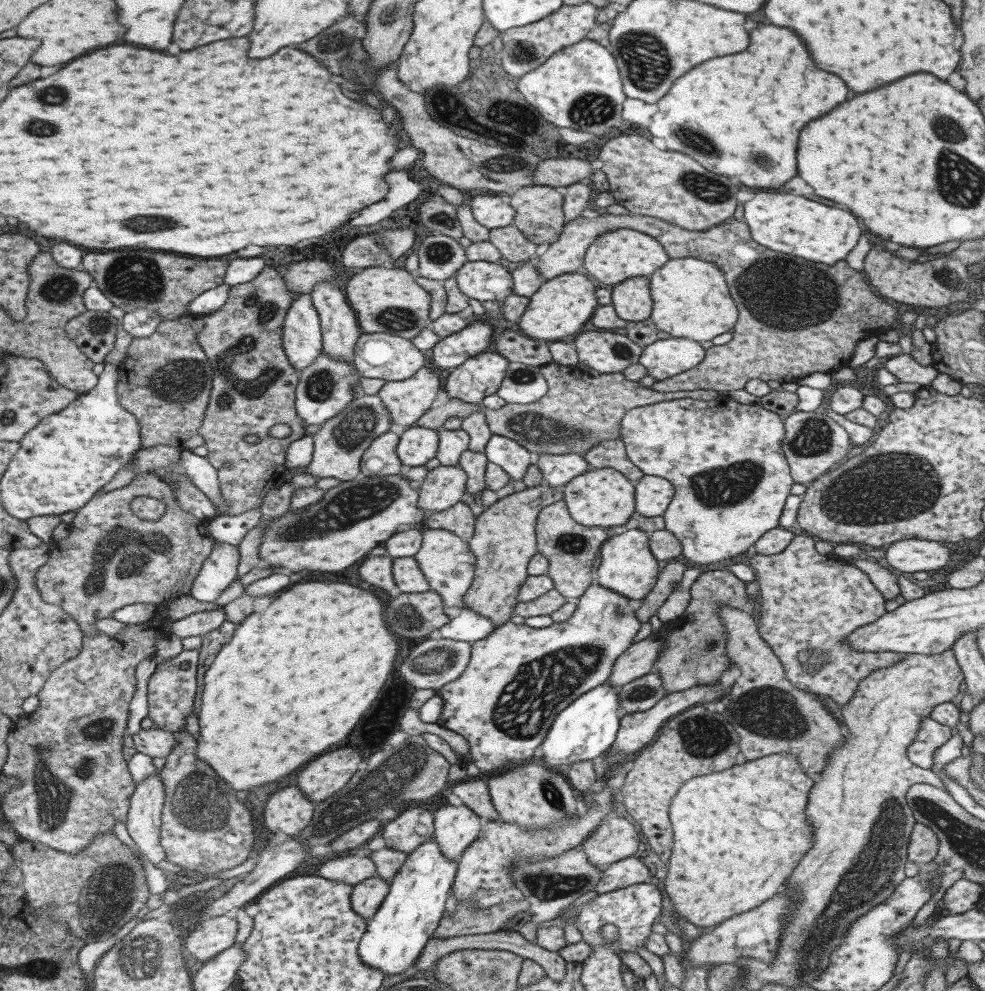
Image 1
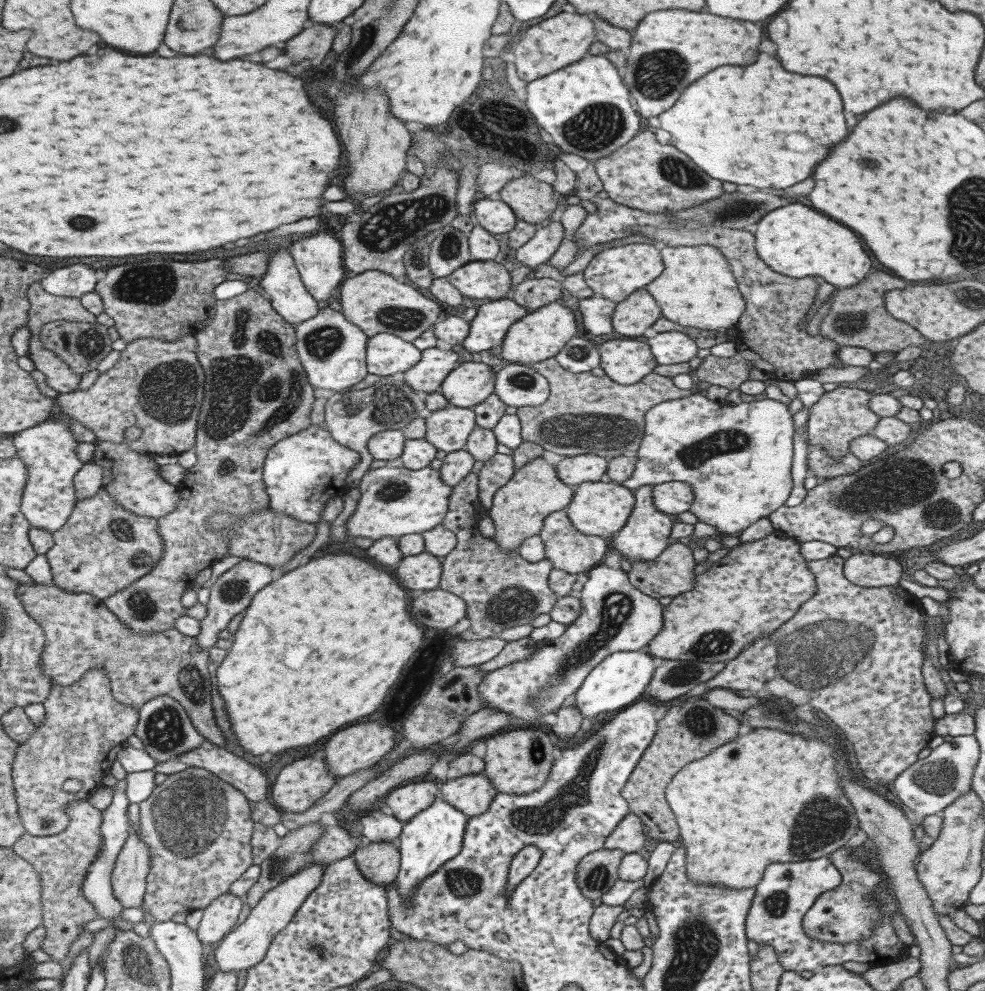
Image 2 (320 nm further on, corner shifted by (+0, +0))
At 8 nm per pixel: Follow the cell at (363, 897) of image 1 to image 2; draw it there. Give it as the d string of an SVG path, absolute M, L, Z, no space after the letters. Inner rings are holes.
M375 841L353 851L356 867L360 873L376 885L384 886L396 880L400 854L397 842Z

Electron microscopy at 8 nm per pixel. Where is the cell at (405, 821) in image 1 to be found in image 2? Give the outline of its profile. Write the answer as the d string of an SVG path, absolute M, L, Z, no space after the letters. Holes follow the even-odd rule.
M418 781L391 789L385 796L385 804L399 822L407 822L417 812L428 807L439 794L439 785L430 781Z

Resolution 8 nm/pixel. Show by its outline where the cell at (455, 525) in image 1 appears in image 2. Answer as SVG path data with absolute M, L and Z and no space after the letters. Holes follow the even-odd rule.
M469 473L465 478L462 478L457 486L452 488L451 495L447 499L447 513L441 521L441 526L445 530L455 534L456 546L441 560L442 571L438 588L456 594L465 601L465 618L469 620L470 627L458 637L467 641L496 636L497 633L501 633L505 629L530 624L540 614L548 614L559 597L548 587L548 574L552 569L549 560L542 558L539 562L527 562L520 558L517 552L501 552L493 537L483 537L478 532L477 521L485 511L478 501L477 480L476 474Z

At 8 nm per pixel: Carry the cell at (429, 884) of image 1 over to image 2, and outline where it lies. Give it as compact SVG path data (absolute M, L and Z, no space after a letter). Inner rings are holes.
M437 794L428 807L417 812L413 818L403 824L396 838L400 865L395 882L404 907L410 905L410 894L418 882L459 852L467 819L465 814Z

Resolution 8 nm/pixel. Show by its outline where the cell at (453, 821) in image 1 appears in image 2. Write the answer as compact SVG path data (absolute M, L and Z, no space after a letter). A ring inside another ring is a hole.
M482 772L445 780L439 785L438 792L439 797L459 809L467 818L484 813L497 793Z

